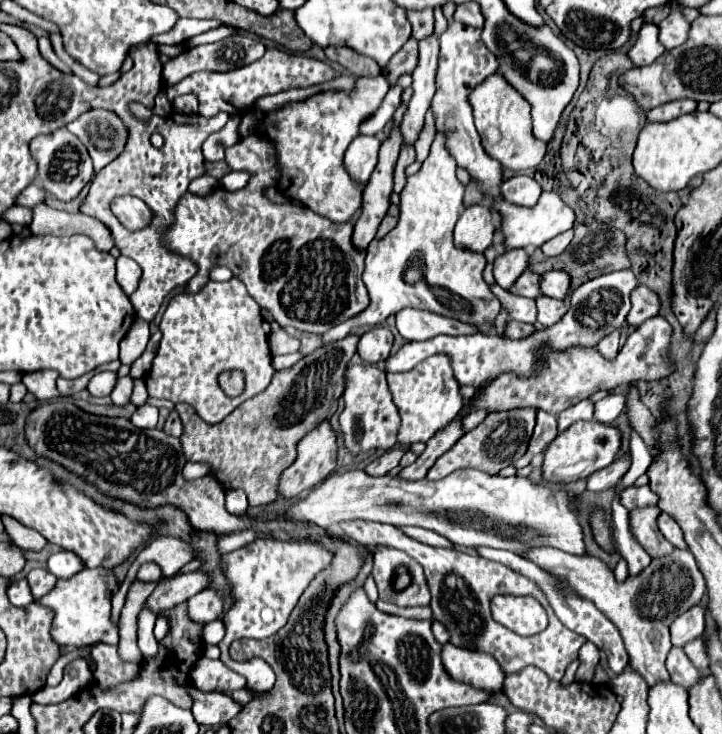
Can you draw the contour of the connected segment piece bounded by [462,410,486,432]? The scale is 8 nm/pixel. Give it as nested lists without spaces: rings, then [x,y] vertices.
[[[476,410],[476,412],[472,412],[472,414],[468,414],[466,418],[464,418],[464,422],[462,422],[462,428],[464,428],[464,432],[470,432],[472,428],[476,428],[482,420],[484,420],[484,410]]]

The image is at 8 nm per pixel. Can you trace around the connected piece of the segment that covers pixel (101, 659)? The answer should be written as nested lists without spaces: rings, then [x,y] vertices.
[[[96,644],[92,650],[92,658],[98,664],[94,670],[94,680],[104,690],[110,690],[122,682],[134,680],[140,668],[140,664],[122,662],[118,658],[116,646],[108,646],[108,644]]]

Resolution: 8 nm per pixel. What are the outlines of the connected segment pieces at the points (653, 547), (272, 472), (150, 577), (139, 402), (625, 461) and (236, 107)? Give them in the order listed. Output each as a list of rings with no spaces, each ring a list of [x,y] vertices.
[[[648,506],[648,508],[636,508],[630,512],[630,528],[636,542],[648,552],[650,558],[662,558],[672,554],[674,546],[660,534],[656,526],[656,518],[660,514],[660,508]]]
[[[348,334],[338,342],[324,344],[306,354],[294,366],[276,370],[270,386],[242,402],[232,414],[218,424],[206,424],[188,404],[176,404],[184,432],[180,436],[188,462],[208,464],[208,476],[216,478],[224,492],[244,490],[250,506],[274,502],[276,482],[284,468],[296,460],[296,444],[320,422],[328,420],[338,406],[338,398],[346,386],[346,368],[356,354],[358,336]]]
[[[152,562],[142,564],[140,570],[138,570],[138,576],[136,576],[136,580],[140,580],[140,582],[154,582],[154,580],[158,580],[158,578],[162,578],[162,572],[160,572],[160,568],[158,568],[156,564],[152,564]]]
[[[143,378],[134,380],[134,388],[130,402],[136,407],[140,407],[145,404],[148,399],[147,387]]]
[[[626,452],[624,456],[618,456],[610,466],[606,466],[604,470],[596,471],[588,478],[586,489],[593,492],[601,492],[614,488],[620,482],[620,478],[628,472],[630,462],[632,462],[630,452]]]
[[[268,48],[264,58],[236,68],[232,72],[196,72],[186,76],[184,80],[180,80],[174,86],[168,86],[168,100],[172,102],[178,96],[184,94],[196,94],[198,102],[200,102],[200,116],[212,118],[216,116],[220,110],[228,112],[228,114],[246,114],[254,100],[264,96],[264,94],[276,94],[288,88],[304,88],[304,86],[312,86],[318,82],[326,82],[330,78],[338,76],[338,72],[334,72],[326,62],[320,62],[316,58],[308,58],[304,54],[290,54],[288,50],[280,50],[280,48]]]

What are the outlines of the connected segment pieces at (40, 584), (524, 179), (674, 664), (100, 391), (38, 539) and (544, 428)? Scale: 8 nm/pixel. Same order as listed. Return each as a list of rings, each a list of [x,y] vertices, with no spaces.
[[[42,568],[30,570],[26,580],[28,580],[28,586],[32,590],[34,600],[48,594],[48,590],[52,590],[52,586],[56,584],[56,578],[52,578],[52,574],[48,574],[48,570],[42,570]]]
[[[512,176],[500,186],[502,198],[516,206],[534,206],[540,198],[540,184],[530,176]]]
[[[672,648],[666,660],[666,668],[670,672],[670,678],[674,684],[682,686],[684,690],[690,690],[692,686],[700,684],[704,674],[692,666],[688,656],[684,654],[682,648]]]
[[[100,372],[88,382],[88,392],[92,396],[110,396],[110,392],[116,386],[116,380],[118,380],[116,372]]]
[[[2,516],[4,528],[8,532],[8,536],[12,538],[12,542],[20,548],[26,550],[42,550],[46,546],[46,540],[42,538],[42,534],[36,534],[36,530],[28,530],[26,526],[22,526],[20,522],[16,522],[12,516]]]
[[[538,410],[538,420],[536,420],[536,428],[534,428],[534,434],[532,434],[532,440],[528,444],[528,450],[526,454],[514,462],[514,467],[520,469],[530,464],[534,454],[542,452],[548,442],[552,442],[556,438],[556,416],[544,412],[544,410]]]

